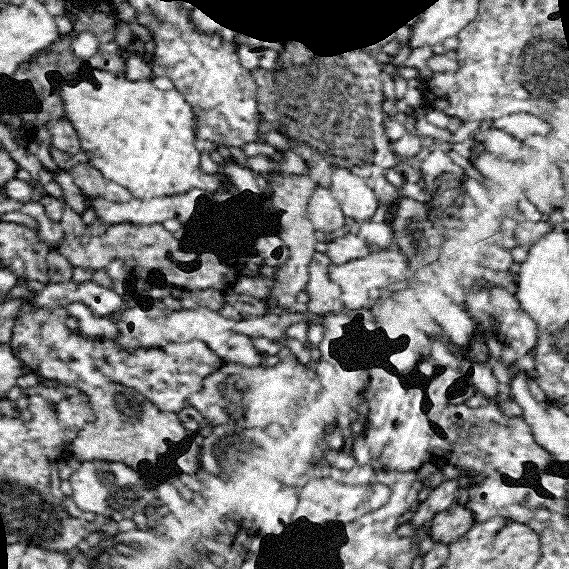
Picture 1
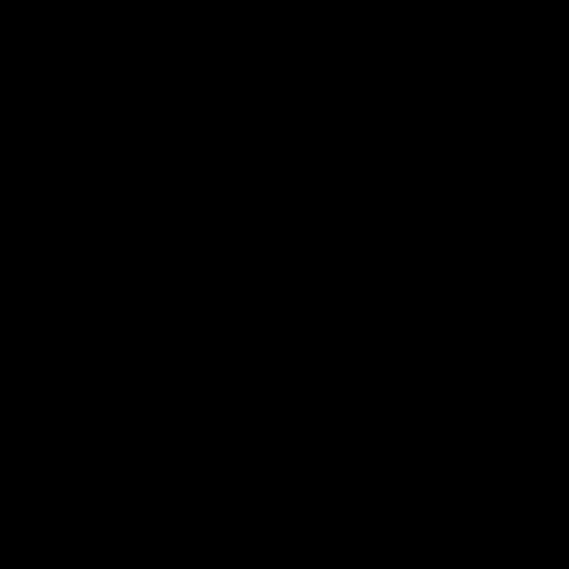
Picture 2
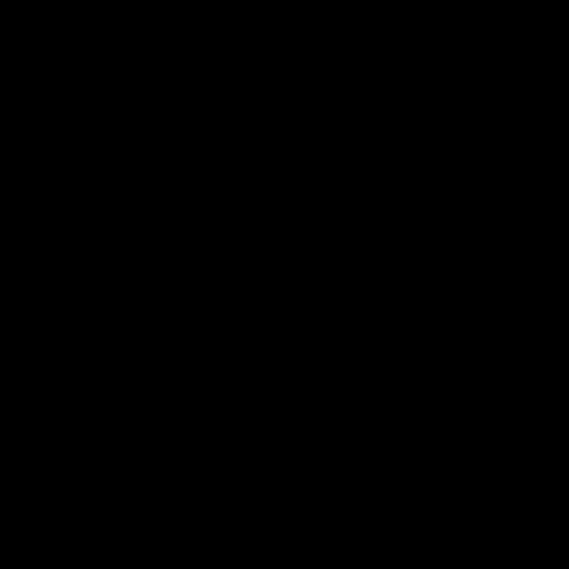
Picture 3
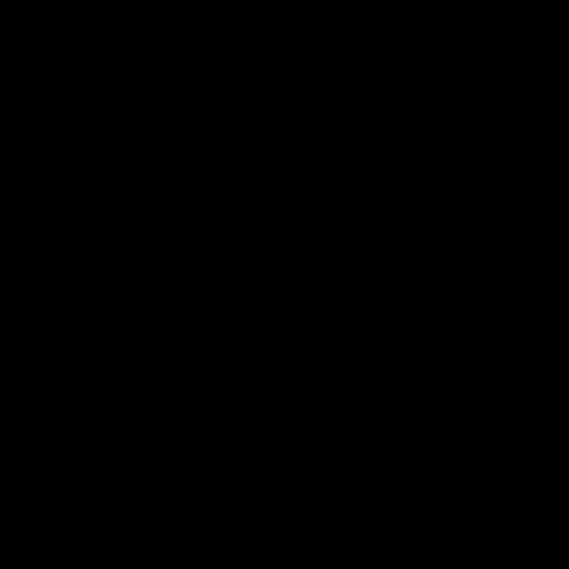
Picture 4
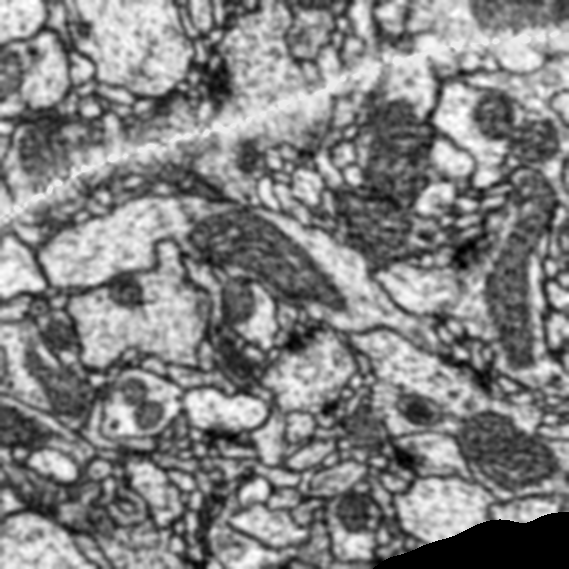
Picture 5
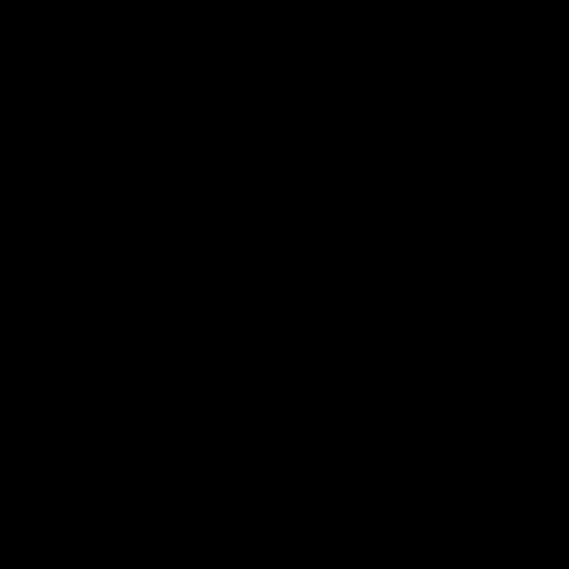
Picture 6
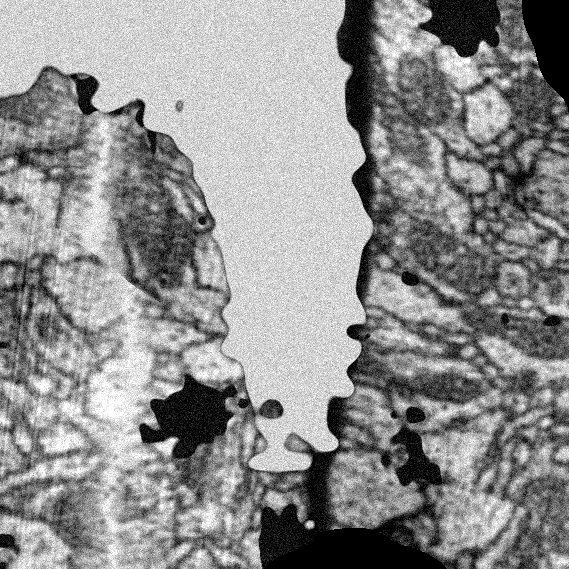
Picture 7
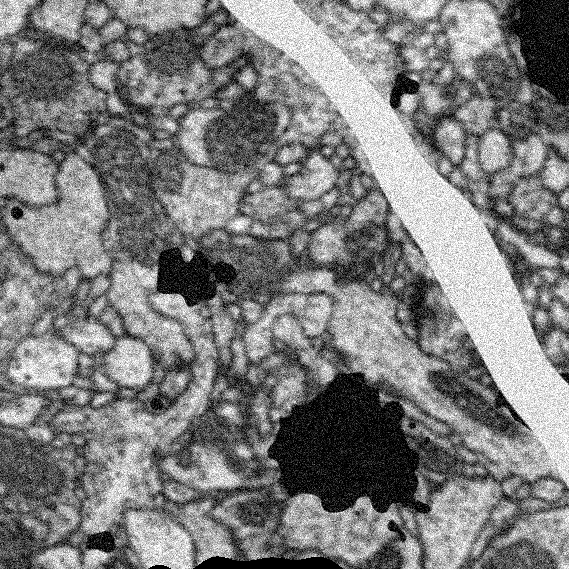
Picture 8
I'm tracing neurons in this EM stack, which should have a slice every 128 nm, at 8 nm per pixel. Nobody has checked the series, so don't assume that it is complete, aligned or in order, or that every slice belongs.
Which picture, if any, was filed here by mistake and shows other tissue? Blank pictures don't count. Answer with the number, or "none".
none

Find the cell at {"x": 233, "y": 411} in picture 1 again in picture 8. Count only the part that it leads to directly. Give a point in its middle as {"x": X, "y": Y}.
{"x": 122, "y": 467}

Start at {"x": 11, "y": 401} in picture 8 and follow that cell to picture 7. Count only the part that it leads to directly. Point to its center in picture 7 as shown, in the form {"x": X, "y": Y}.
{"x": 76, "y": 465}

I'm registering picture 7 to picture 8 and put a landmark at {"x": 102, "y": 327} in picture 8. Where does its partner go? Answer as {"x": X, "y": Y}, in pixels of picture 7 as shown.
{"x": 175, "y": 319}

